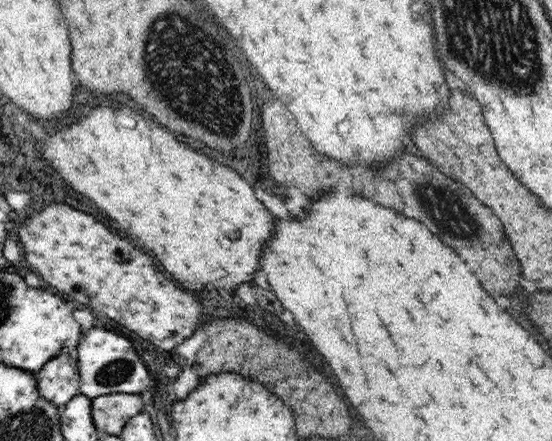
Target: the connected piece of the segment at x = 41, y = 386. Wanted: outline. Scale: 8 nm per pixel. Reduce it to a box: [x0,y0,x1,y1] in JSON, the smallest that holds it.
[34,354,81,408]

